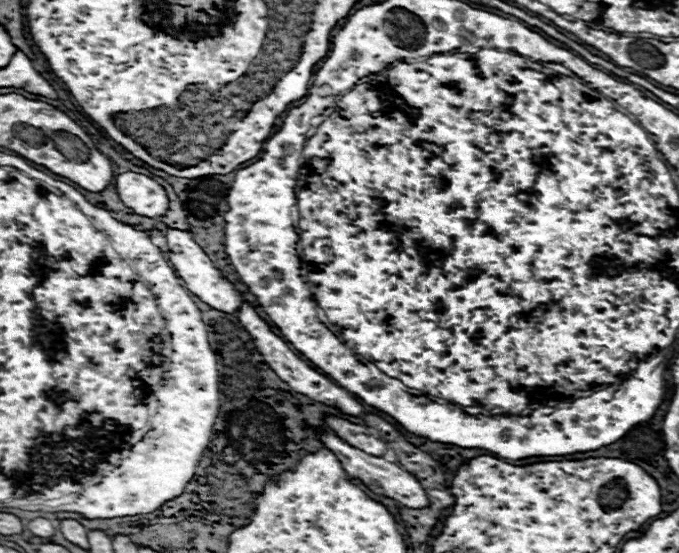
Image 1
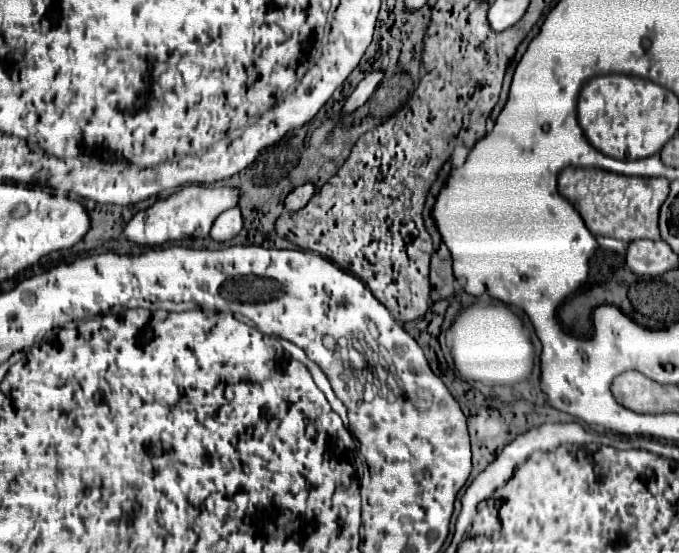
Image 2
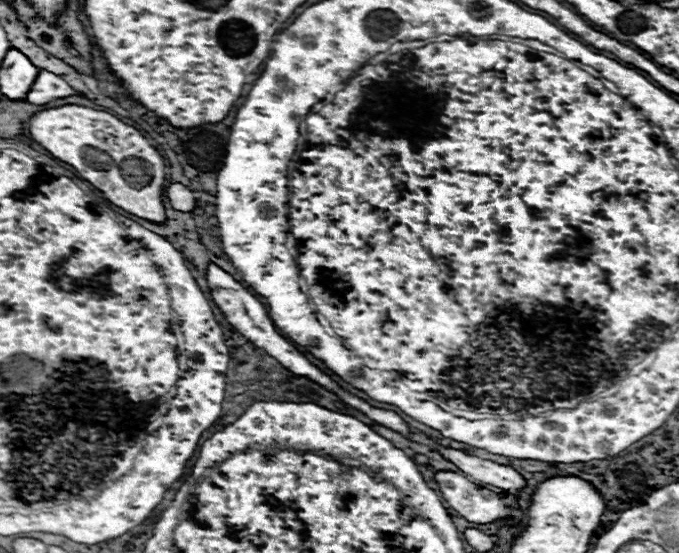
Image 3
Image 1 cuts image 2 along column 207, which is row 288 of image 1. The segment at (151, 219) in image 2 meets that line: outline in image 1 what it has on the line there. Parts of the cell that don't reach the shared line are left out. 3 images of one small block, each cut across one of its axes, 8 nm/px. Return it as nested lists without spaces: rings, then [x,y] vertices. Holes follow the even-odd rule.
[[[170,228],[166,232],[166,240],[168,240],[168,260],[174,266],[178,278],[182,278],[186,282],[186,290],[190,290],[192,294],[196,294],[204,304],[208,304],[214,310],[222,310],[226,314],[238,314],[244,298],[242,294],[236,290],[236,286],[224,278],[224,274],[214,266],[214,262],[208,258],[208,254],[192,240],[190,232],[184,230],[176,230]]]

